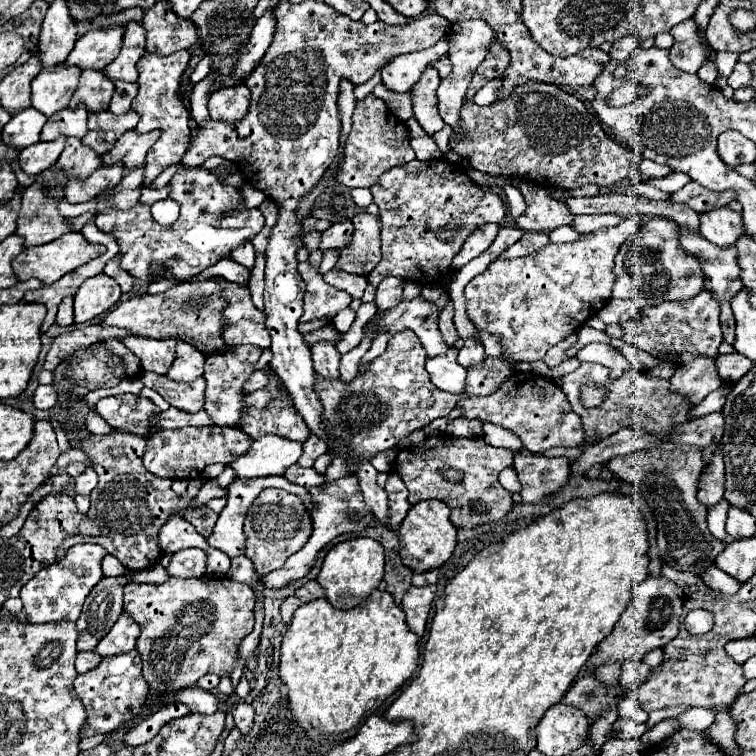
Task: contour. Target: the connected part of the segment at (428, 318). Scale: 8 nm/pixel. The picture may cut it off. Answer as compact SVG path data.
M416 297L412 301L400 301L394 309L386 311L378 319L378 329L386 329L390 333L412 329L420 337L428 357L438 357L448 351L448 345L438 331L438 315L440 309L436 305Z

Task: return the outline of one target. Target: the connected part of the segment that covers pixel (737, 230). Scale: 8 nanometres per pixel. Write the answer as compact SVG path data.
M716 207L700 215L700 233L718 247L734 245L736 239L744 235L742 217L730 207Z

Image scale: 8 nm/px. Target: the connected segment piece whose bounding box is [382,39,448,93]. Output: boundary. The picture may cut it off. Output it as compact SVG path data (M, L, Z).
M446 39L438 41L434 47L428 47L424 51L412 51L404 55L396 55L382 67L382 83L398 93L406 93L412 89L412 85L420 79L422 71L444 57L448 53Z

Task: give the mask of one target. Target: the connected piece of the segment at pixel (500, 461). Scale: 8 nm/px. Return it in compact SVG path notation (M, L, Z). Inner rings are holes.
M434 435L426 437L420 445L402 449L396 457L396 473L406 483L410 495L408 501L414 505L424 499L440 499L450 507L450 519L458 529L472 529L484 523L498 521L512 511L512 495L506 491L500 481L498 473L512 465L514 453L510 449L496 449L486 445L484 439L456 439L448 435ZM454 469L462 477L458 483L450 483L444 479L442 471Z

